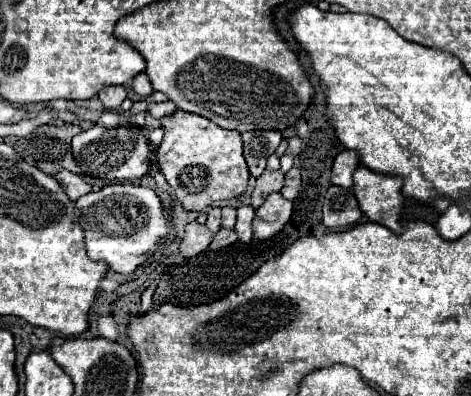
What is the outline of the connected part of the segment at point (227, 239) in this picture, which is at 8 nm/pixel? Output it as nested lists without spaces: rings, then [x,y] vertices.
[[[218,231],[216,235],[214,235],[214,239],[212,239],[212,243],[210,243],[210,247],[208,247],[208,251],[218,251],[218,249],[224,249],[224,247],[228,247],[228,245],[232,245],[236,241],[236,233],[234,231]]]

